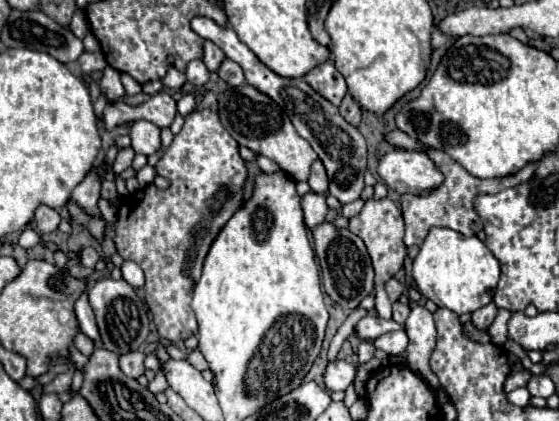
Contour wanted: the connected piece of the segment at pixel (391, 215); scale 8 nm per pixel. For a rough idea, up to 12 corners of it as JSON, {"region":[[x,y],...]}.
{"region":[[391,198],[365,200],[349,220],[375,268],[375,308],[391,318],[383,286],[403,266],[403,216]]}

